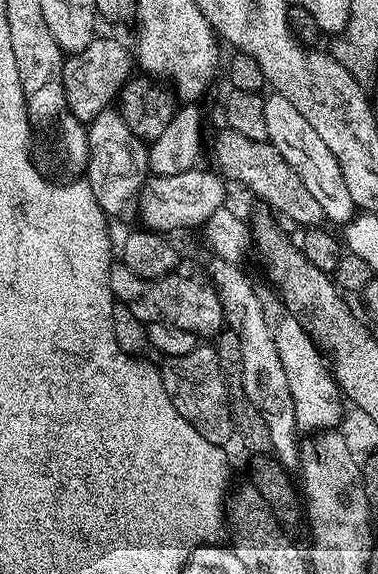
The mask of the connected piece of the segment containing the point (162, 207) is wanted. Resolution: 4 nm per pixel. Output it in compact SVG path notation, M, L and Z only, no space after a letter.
M199 166L188 170L184 174L171 176L155 176L147 179L145 187L136 202L142 211L142 220L147 229L162 234L176 228L194 228L204 226L216 210L220 210L227 203L227 181L215 171L205 172L205 167Z

